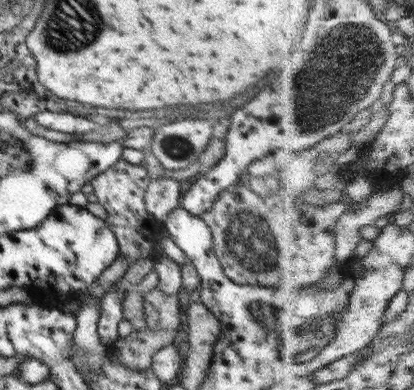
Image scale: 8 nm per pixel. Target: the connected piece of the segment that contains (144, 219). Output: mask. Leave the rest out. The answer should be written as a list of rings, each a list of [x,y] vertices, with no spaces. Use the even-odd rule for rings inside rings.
[[[120,159],[112,167],[93,177],[90,182],[98,203],[106,210],[105,223],[116,235],[120,256],[126,261],[126,265],[134,265],[140,259],[155,258],[154,243],[156,243],[157,232],[164,229],[161,223],[146,210],[144,197],[151,179],[145,165],[134,165]]]

